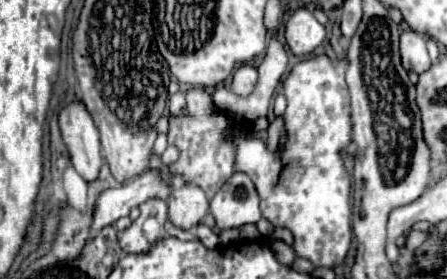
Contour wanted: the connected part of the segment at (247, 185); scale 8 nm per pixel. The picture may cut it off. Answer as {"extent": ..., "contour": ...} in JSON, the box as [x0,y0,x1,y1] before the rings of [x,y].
{"extent":[210,172,262,230],"contour":[[[236,172],[210,200],[210,212],[214,214],[220,230],[240,228],[242,224],[258,222],[262,218],[258,204],[260,198],[254,182],[244,172]]]}

